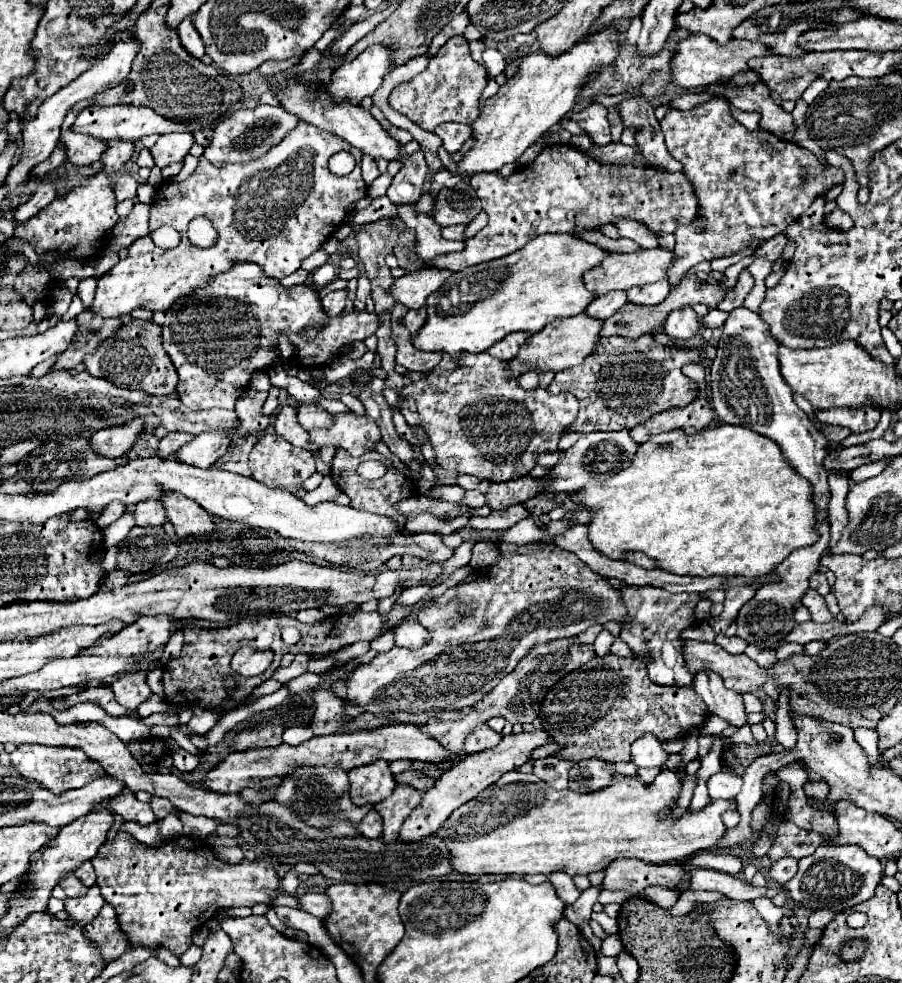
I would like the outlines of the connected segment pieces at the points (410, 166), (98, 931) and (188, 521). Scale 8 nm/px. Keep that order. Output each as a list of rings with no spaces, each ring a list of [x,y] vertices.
[[[418,150],[404,160],[404,168],[394,176],[386,196],[394,204],[416,204],[422,196],[426,174],[428,166],[424,162],[424,152]]]
[[[106,904],[100,914],[84,928],[84,936],[88,936],[88,940],[100,948],[104,964],[110,964],[128,950],[128,940],[124,932],[120,932],[116,910],[110,904]]]
[[[174,492],[164,494],[160,498],[166,506],[166,514],[170,524],[174,526],[176,534],[186,538],[210,538],[216,532],[212,516],[200,508],[196,502],[188,500],[186,496],[178,496]]]

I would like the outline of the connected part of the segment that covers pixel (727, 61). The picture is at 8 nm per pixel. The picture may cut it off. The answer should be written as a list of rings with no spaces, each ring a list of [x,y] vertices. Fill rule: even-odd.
[[[692,34],[688,38],[678,40],[676,52],[672,56],[672,82],[682,88],[696,88],[696,86],[708,86],[716,82],[718,78],[732,78],[740,70],[750,70],[748,60],[754,56],[768,56],[772,54],[770,48],[764,48],[764,44],[748,42],[748,40],[730,40],[728,44],[716,44],[704,34]]]

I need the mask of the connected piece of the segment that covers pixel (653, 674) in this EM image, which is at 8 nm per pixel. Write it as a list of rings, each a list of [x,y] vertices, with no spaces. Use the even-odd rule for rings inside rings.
[[[624,586],[624,604],[628,608],[630,622],[622,624],[620,638],[630,646],[634,656],[648,658],[650,680],[660,686],[692,686],[692,674],[684,668],[680,632],[694,624],[694,606],[700,594],[670,594],[654,586]]]

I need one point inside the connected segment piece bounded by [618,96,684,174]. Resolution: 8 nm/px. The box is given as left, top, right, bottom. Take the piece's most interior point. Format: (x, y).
(637, 113)

